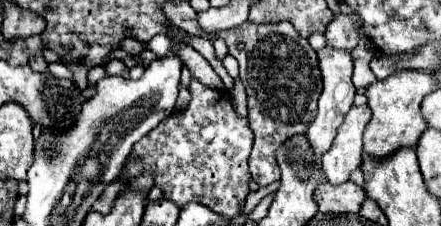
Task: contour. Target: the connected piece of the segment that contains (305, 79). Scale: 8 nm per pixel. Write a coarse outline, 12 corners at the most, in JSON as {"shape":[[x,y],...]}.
{"shape":[[289,20],[225,30],[255,134],[249,170],[279,180],[279,142],[305,132],[323,88]]}

